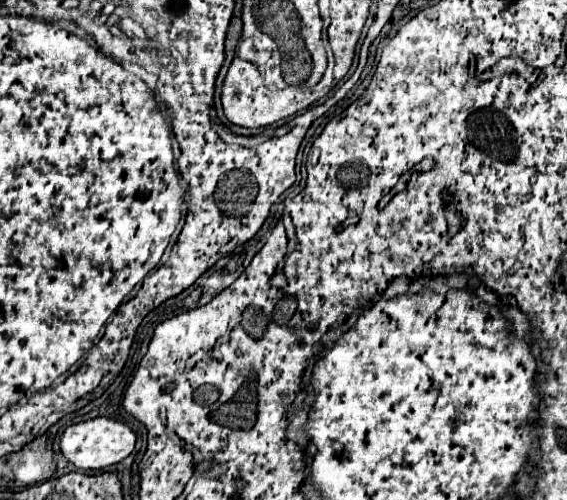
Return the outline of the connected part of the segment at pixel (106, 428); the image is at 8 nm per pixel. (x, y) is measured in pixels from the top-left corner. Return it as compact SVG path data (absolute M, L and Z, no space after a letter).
M95 417L83 423L75 423L63 431L59 441L59 449L65 455L65 459L79 469L103 469L115 465L123 461L133 451L133 447L135 447L135 433L125 423L107 417Z

